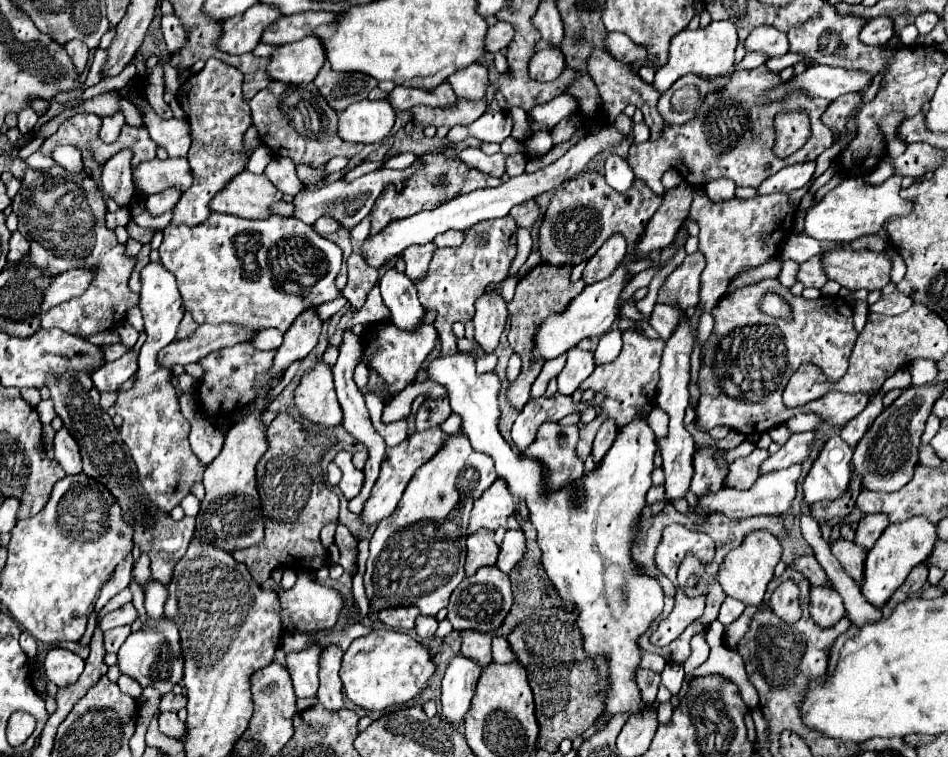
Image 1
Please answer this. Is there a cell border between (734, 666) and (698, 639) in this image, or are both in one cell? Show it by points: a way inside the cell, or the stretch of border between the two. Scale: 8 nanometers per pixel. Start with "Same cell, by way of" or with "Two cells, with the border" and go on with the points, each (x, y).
Two cells, with the border (692, 677), (693, 672), (699, 666), (702, 666), (707, 661), (707, 658), (710, 654), (710, 646), (707, 642), (706, 634), (704, 633), (704, 631)

